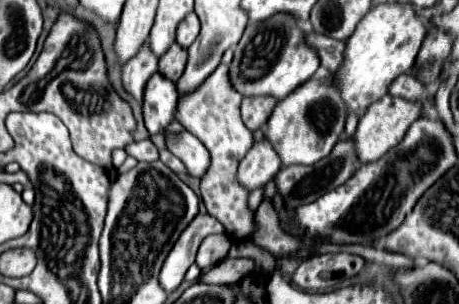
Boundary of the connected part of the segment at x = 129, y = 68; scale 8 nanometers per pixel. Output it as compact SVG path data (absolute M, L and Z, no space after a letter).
M147 41L137 51L137 57L131 57L123 67L123 85L139 103L143 101L145 83L155 71L157 71L157 57L153 57L153 51L149 49Z

